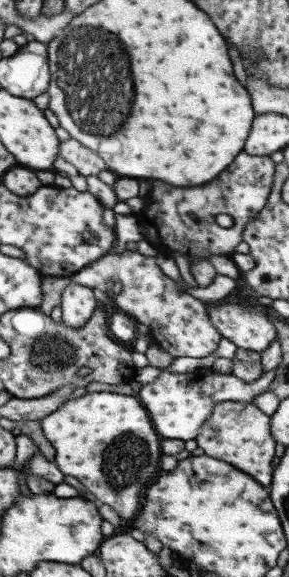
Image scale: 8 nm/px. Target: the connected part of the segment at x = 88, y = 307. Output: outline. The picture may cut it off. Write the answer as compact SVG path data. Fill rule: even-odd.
M69 283L63 289L60 304L63 324L71 328L83 328L98 305L99 301L95 299L91 288Z

